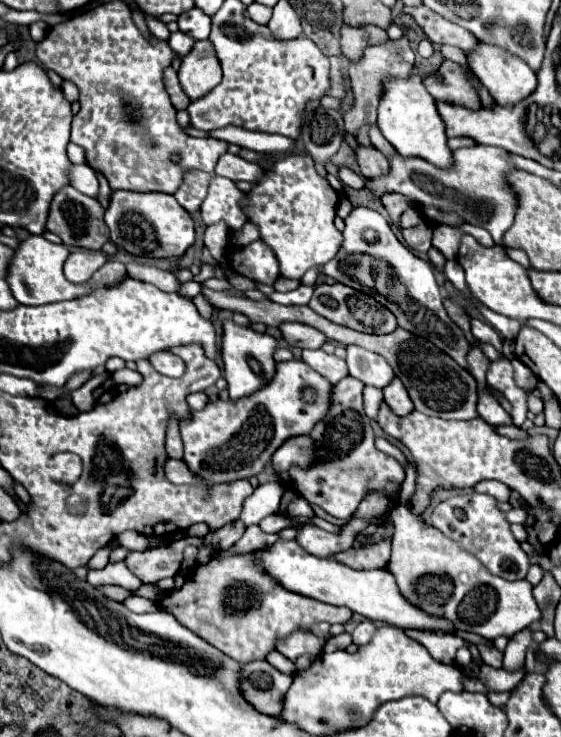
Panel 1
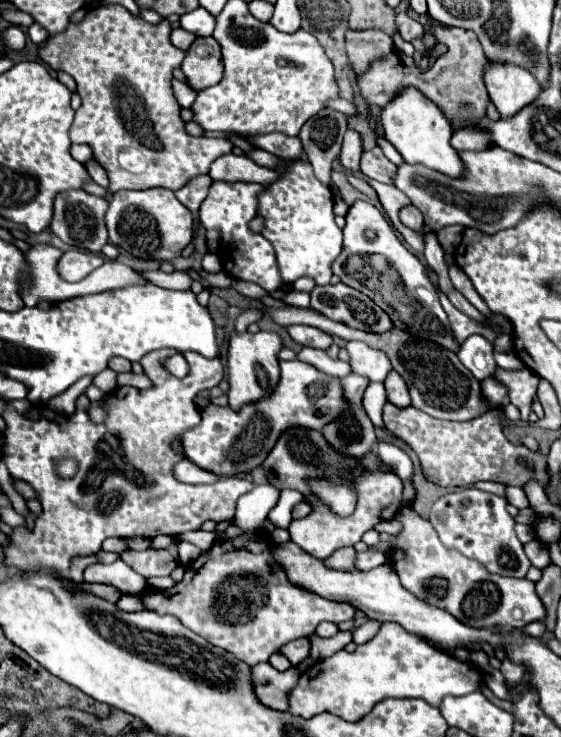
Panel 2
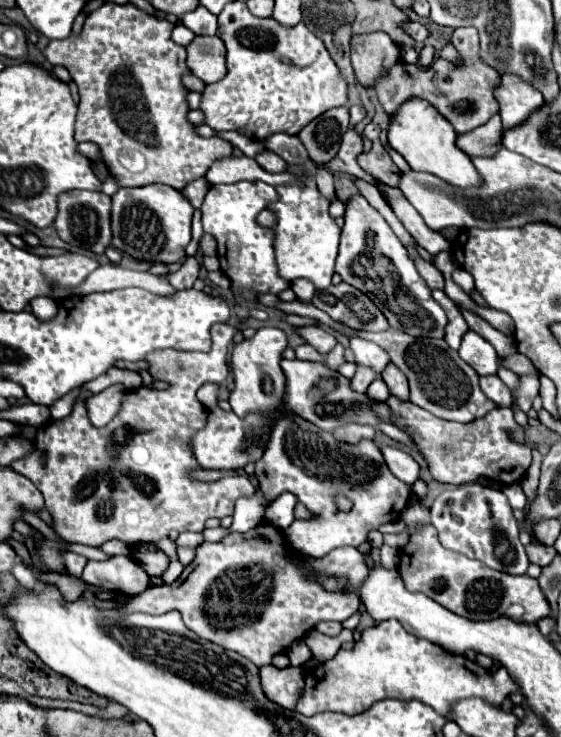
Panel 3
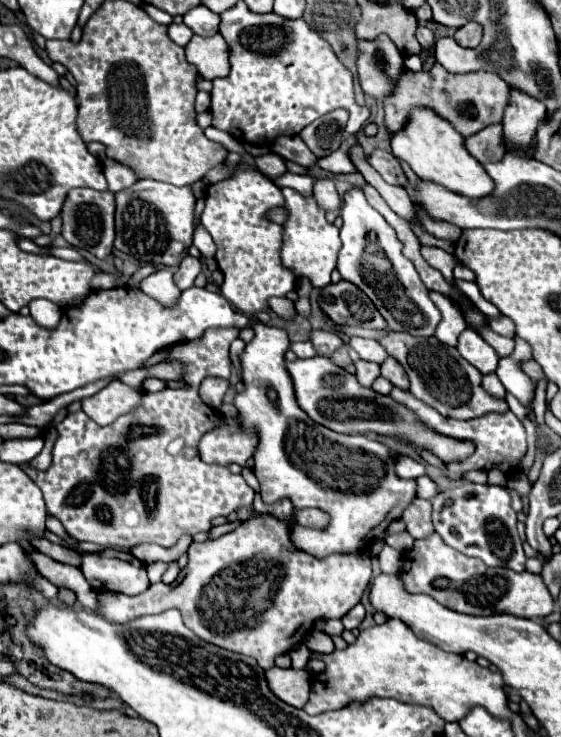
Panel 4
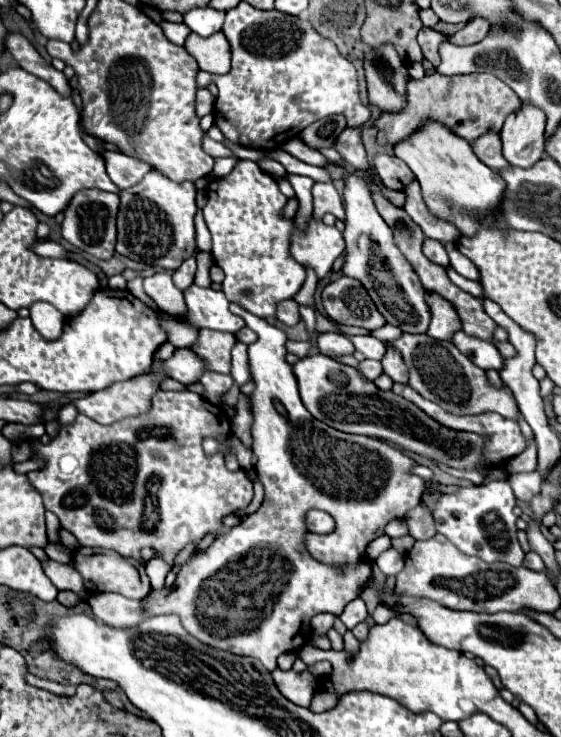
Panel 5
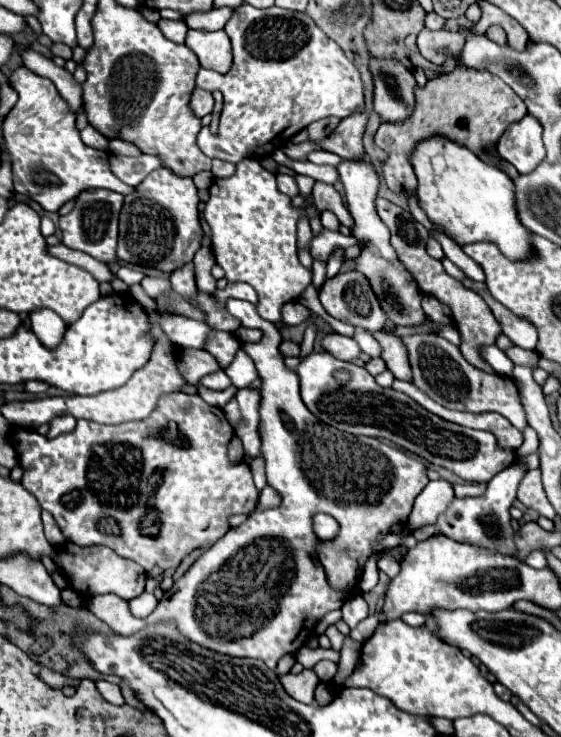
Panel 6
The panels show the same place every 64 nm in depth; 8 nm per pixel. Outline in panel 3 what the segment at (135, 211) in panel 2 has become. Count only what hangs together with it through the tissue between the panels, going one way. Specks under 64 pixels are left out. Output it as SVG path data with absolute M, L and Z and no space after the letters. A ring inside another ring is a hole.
M150 184L144 188L120 188L112 196L112 246L146 262L172 264L184 258L184 248L190 242L190 224L194 208L174 188Z

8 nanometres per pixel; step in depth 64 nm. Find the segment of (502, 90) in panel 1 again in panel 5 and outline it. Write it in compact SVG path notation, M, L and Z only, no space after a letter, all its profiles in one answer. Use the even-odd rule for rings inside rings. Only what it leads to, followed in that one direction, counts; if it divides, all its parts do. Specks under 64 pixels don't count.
M522 102L522 106L506 118L500 130L504 158L520 168L536 164L544 156L544 126L544 112L528 102Z

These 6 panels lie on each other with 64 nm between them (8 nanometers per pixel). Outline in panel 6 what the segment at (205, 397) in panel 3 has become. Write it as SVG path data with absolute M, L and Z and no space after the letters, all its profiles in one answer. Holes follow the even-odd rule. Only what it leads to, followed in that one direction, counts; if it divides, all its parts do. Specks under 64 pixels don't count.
M218 370L218 372L212 372L212 374L204 376L200 380L200 384L210 388L210 390L226 390L228 388L228 376L222 370Z

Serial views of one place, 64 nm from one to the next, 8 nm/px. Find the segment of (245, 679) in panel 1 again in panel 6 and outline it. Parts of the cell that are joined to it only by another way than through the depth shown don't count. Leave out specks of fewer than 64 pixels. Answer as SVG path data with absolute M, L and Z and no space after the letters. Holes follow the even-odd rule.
M302 670L300 674L282 674L278 676L284 690L302 704L314 704L314 690L318 686L318 676L314 670Z

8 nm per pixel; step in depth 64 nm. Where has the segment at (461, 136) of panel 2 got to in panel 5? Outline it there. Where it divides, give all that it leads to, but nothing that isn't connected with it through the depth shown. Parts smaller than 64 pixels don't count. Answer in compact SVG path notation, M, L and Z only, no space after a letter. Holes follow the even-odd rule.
M488 132L482 138L476 138L476 142L472 142L472 150L476 152L476 156L490 168L498 170L498 168L506 168L510 166L506 162L506 158L502 156L502 142L500 136L496 132Z

